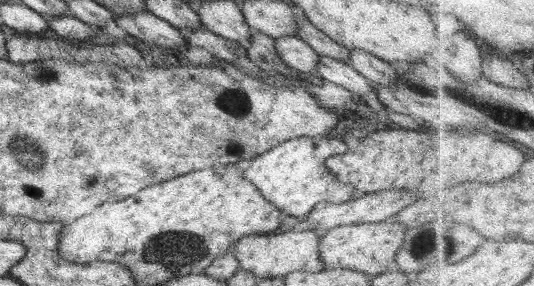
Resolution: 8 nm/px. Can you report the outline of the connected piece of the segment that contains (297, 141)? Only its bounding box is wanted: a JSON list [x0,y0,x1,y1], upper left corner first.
[243,137,356,218]

